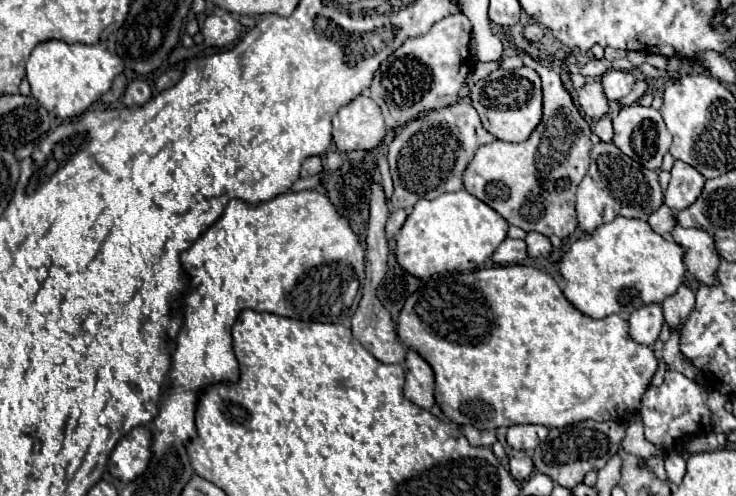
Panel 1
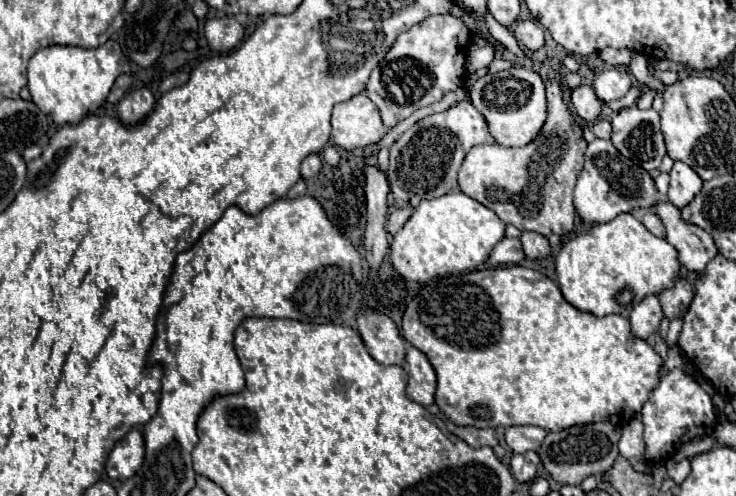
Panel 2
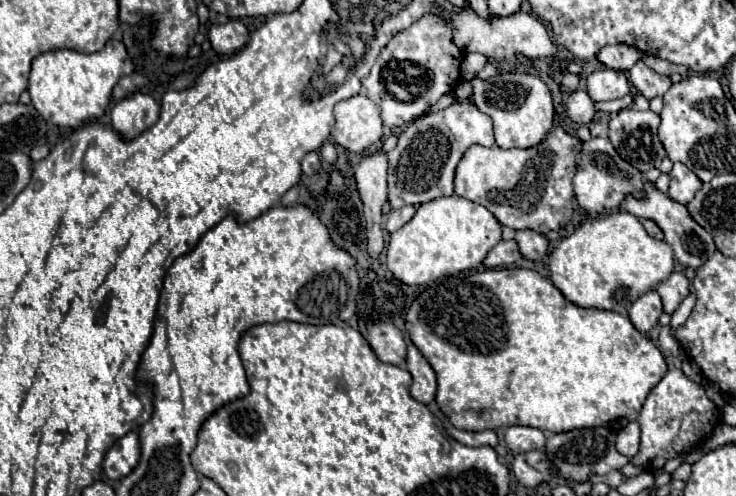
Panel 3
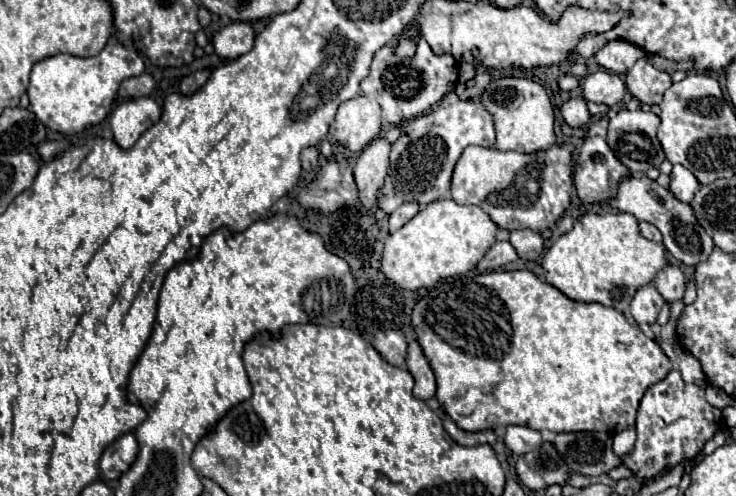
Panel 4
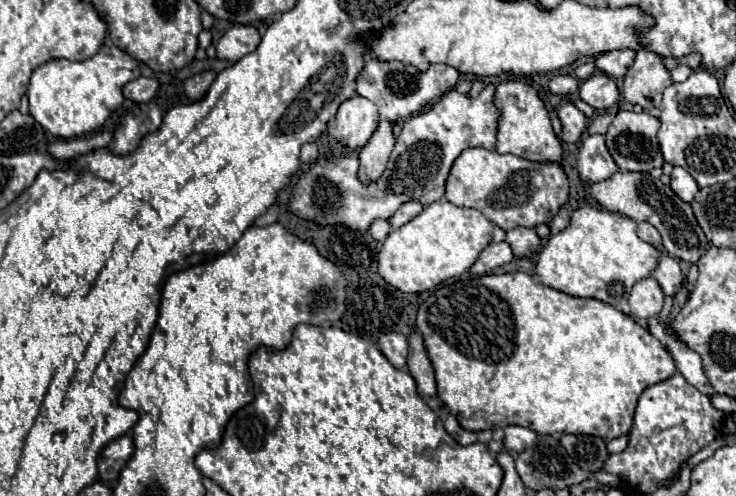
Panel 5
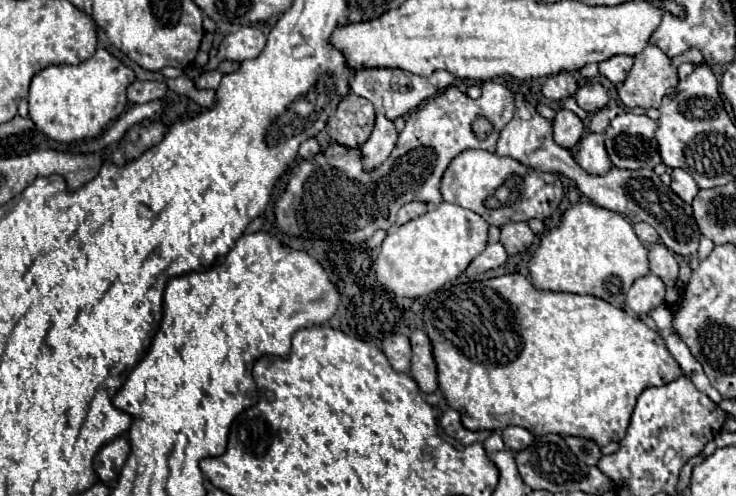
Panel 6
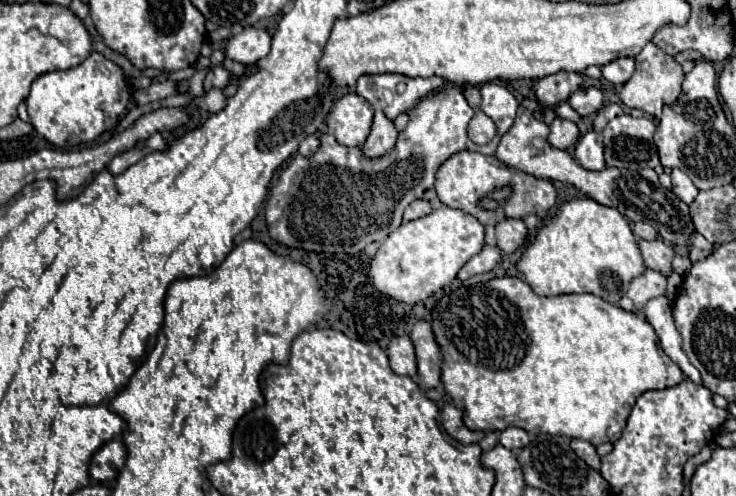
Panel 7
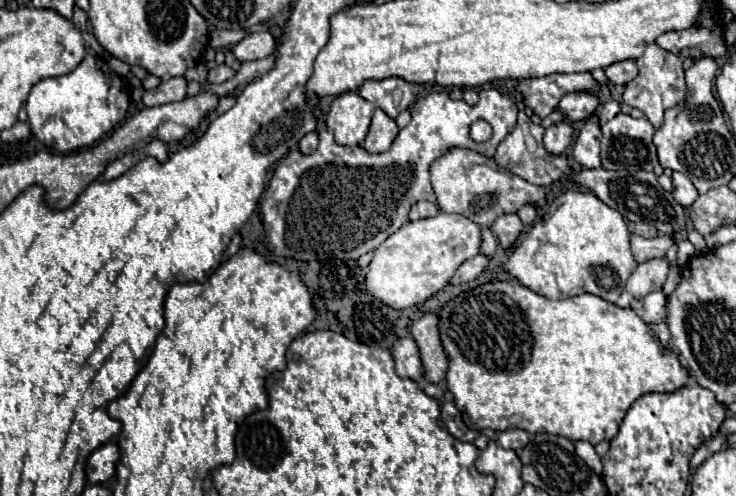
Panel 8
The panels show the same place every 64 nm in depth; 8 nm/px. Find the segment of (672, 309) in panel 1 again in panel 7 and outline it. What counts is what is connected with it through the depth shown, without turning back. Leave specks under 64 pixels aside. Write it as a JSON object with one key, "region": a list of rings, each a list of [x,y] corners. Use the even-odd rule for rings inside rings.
{"region":[[[638,238],[636,244],[638,244],[638,250],[642,254],[646,268],[660,268],[660,272],[664,272],[666,276],[672,272],[672,268],[670,268],[670,262],[674,256],[672,244],[664,242],[662,238],[654,238],[654,240]]]}

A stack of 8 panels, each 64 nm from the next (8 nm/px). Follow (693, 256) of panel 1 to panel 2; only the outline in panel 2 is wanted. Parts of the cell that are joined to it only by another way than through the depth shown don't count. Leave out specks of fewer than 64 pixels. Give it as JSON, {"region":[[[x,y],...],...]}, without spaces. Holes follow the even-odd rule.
{"region":[[[660,200],[652,206],[652,210],[666,226],[666,240],[678,250],[680,264],[700,274],[708,260],[718,254],[712,236],[706,230],[682,220],[682,210],[670,202]]]}

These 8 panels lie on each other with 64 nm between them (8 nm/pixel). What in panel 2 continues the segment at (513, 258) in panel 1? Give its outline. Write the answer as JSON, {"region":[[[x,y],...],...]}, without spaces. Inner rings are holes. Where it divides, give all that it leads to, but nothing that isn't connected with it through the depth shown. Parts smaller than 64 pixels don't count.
{"region":[[[502,238],[494,246],[486,264],[488,266],[512,266],[512,264],[518,264],[522,258],[524,258],[524,252],[522,252],[520,240],[518,238]]]}

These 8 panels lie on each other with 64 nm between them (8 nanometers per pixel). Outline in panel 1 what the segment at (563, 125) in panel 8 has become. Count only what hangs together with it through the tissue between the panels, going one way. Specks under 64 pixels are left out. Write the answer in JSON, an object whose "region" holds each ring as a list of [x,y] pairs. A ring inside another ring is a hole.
{"region":[[[588,82],[584,88],[578,90],[578,106],[582,114],[590,120],[602,118],[608,112],[608,100],[600,88],[600,82]]]}

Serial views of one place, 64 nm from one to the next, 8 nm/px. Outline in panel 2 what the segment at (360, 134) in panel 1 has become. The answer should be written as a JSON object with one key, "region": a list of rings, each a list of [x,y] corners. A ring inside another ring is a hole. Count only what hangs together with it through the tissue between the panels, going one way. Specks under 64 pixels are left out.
{"region":[[[358,94],[334,106],[332,140],[338,148],[366,148],[378,144],[384,134],[386,130],[380,120],[380,112],[368,96]]]}

